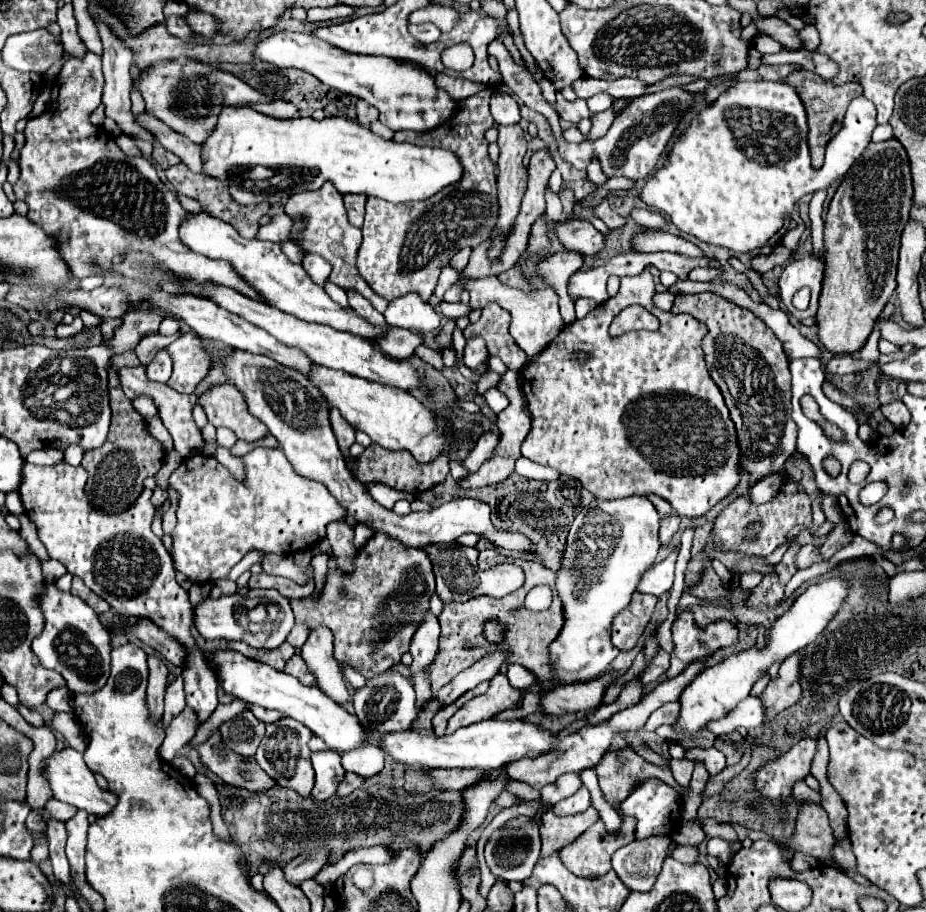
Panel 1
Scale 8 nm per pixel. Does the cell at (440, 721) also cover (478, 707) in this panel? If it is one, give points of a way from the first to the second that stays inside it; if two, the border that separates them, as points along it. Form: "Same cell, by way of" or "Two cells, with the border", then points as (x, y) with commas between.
Two cells, with the border (444, 735), (445, 730), (447, 729), (449, 718), (451, 718), (453, 714), (456, 714), (469, 700), (472, 700), (474, 698)

